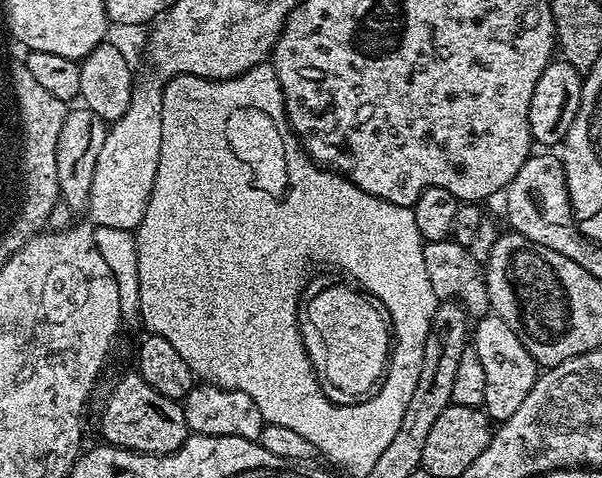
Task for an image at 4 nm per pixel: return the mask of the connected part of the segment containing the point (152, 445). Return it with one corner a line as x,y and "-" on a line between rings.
131,371
112,389
104,414
100,417
103,440
118,449
133,449
135,453
173,453
181,449
190,430
180,401
171,401
166,395
158,395
154,387
140,378
139,372

